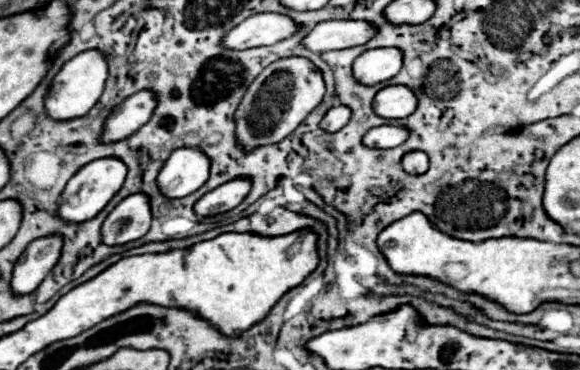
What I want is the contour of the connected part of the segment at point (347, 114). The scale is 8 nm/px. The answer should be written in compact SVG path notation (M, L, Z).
M339 105L339 107L333 107L327 111L327 115L319 123L319 127L325 133L337 133L339 129L343 129L349 123L349 119L351 119L351 109L345 105Z

